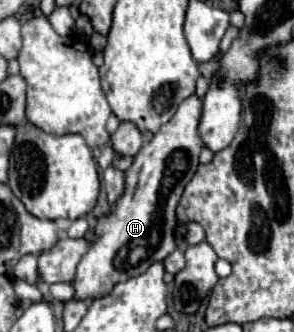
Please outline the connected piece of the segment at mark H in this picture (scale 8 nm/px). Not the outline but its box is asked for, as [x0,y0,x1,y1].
[73,94,203,300]

